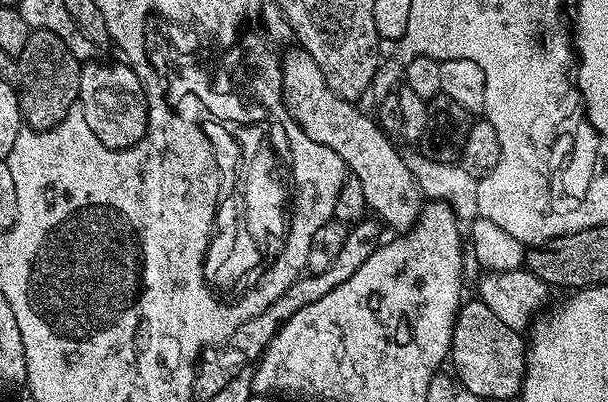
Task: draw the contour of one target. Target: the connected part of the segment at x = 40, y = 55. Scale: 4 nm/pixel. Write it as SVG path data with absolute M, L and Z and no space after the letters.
M31 29L28 44L16 56L18 59L18 81L16 93L18 106L23 112L29 111L29 106L46 106L49 102L62 102L67 98L71 104L77 103L80 88L80 72L83 63L50 30Z

